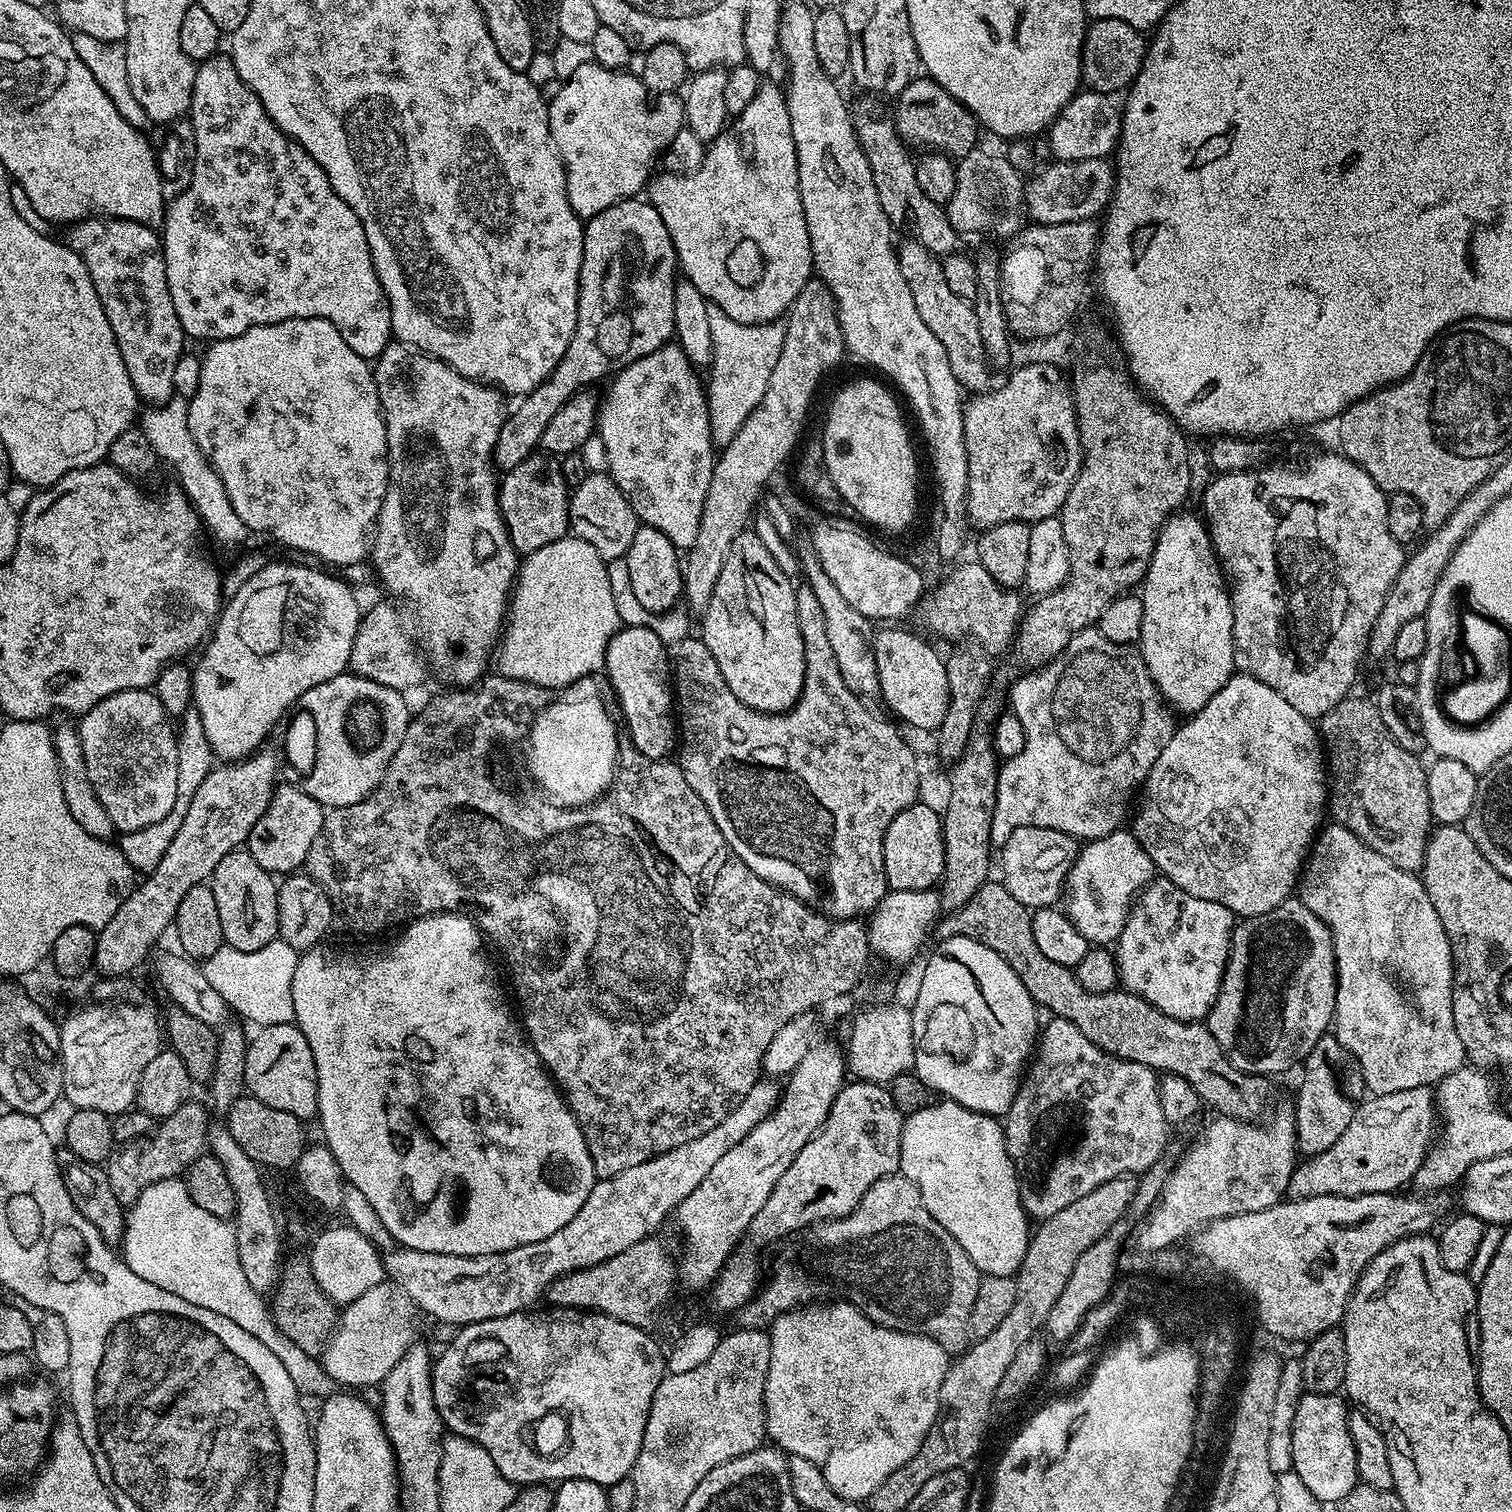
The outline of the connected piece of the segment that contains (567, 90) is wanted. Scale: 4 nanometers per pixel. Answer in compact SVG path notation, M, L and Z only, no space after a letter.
M595 62L580 64L572 72L572 77L561 86L556 92L556 97L548 100L548 125L550 126L550 138L553 146L556 147L556 155L564 163L564 174L566 176L566 194L570 198L570 206L578 213L580 219L587 222L602 210L606 210L611 204L616 204L619 200L630 200L639 197L645 191L646 185L653 175L654 167L652 163L661 159L662 153L668 149L670 142L680 133L681 128L685 127L684 122L684 101L679 95L671 92L661 92L650 98L648 87L640 81L639 75L631 71L621 70L611 72Z

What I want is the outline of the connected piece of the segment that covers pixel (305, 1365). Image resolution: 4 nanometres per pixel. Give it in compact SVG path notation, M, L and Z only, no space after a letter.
M171 1179L154 1183L144 1191L127 1209L124 1222L124 1239L122 1241L122 1259L128 1263L130 1270L138 1274L138 1278L146 1278L146 1282L154 1282L154 1286L162 1286L162 1290L170 1290L170 1294L178 1294L178 1298L186 1298L190 1306L202 1306L202 1310L214 1310L214 1314L222 1314L222 1318L230 1318L246 1330L246 1334L254 1334L262 1346L269 1350L282 1362L286 1374L290 1374L290 1382L300 1392L301 1397L320 1396L327 1398L337 1391L335 1380L326 1374L323 1363L317 1357L308 1356L286 1334L282 1334L270 1313L265 1297L255 1292L246 1282L246 1274L242 1274L242 1262L238 1258L238 1242L235 1227L225 1217L215 1216L202 1210L194 1198L190 1198L190 1190L183 1179Z

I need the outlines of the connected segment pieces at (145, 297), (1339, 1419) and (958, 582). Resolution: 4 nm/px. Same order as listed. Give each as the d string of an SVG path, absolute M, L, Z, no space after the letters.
M111 218L78 220L67 232L68 247L80 255L86 270L90 270L94 290L98 290L137 397L148 406L167 404L175 393L174 368L180 356L185 355L186 337L170 299L161 233L133 220Z
M1308 1392L1298 1402L1298 1414L1294 1414L1292 1471L1302 1478L1302 1486L1306 1486L1306 1490L1310 1490L1310 1494L1321 1505L1339 1504L1358 1483L1354 1442L1350 1438L1348 1425L1350 1408L1340 1398L1336 1394Z
M978 562L972 564L957 563L945 584L940 584L936 589L929 591L918 605L920 620L936 636L944 640L960 640L963 636L972 636L971 643L979 646L989 657L996 658L999 652L1004 652L1013 647L1016 632L1020 628L1021 619L1026 611L1026 604L1020 601L1020 592L1011 588L1003 588L994 578L990 578L990 570Z

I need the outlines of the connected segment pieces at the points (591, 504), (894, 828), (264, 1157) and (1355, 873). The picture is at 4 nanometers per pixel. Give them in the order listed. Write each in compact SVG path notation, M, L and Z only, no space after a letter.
M589 472L582 483L571 489L568 527L571 535L590 542L605 562L620 562L630 550L630 542L634 542L638 521L626 494L622 494L611 476L607 472Z
M917 802L912 804L894 822L890 822L884 835L884 849L882 850L886 882L894 892L909 892L910 890L926 890L936 888L944 875L944 826L939 811L935 812L928 804Z
M247 1094L238 1098L234 1106L226 1113L226 1123L230 1134L234 1134L234 1142L246 1150L246 1154L261 1169L288 1168L295 1169L302 1158L306 1141L304 1141L305 1121L294 1114L286 1114L286 1110L274 1110L274 1106L266 1106L266 1102L258 1102L258 1098Z
M1335 822L1329 823L1315 837L1314 843L1308 853L1306 867L1303 869L1302 875L1298 881L1298 898L1309 910L1318 918L1322 918L1322 922L1332 931L1332 941L1334 942L1334 954L1336 955L1336 1014L1334 1017L1334 1035L1336 1041L1343 1046L1345 1053L1353 1061L1360 1063L1360 1076L1364 1079L1364 1084L1369 1088L1372 1096L1381 1096L1382 1094L1394 1094L1398 1090L1414 1090L1415 1088L1426 1088L1439 1084L1442 1078L1446 1078L1446 1074L1450 1074L1454 1070L1465 1067L1466 1057L1464 1047L1462 1046L1462 1038L1458 1038L1458 1030L1454 1026L1454 1006L1452 1005L1452 951L1450 950L1450 942L1446 938L1446 930L1442 926L1442 918L1438 918L1438 910L1434 910L1434 906L1430 902L1430 894L1426 894L1423 879L1417 873L1407 872L1398 866L1394 866L1394 862L1390 862L1390 858L1382 858L1382 854L1378 854L1378 850L1370 850L1370 846L1366 846L1366 842L1359 840L1350 830L1346 830L1346 826Z

